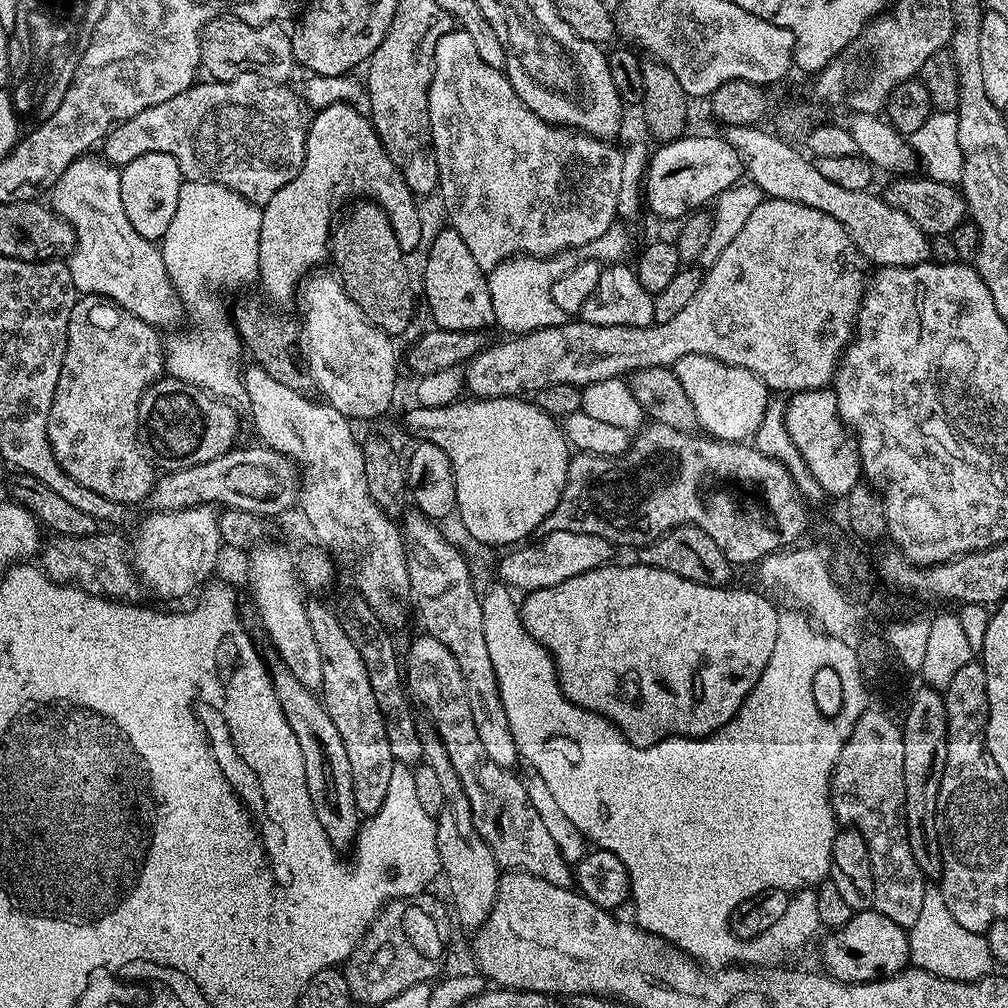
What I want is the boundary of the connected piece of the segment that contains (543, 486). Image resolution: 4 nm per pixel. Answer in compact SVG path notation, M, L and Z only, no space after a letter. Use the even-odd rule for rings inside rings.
M514 396L493 400L464 398L437 408L413 407L404 420L405 426L421 441L440 446L450 458L456 483L455 511L464 523L463 531L491 546L516 546L527 541L531 537L528 535L535 533L558 506L568 481L570 445L557 417L546 414L531 399Z

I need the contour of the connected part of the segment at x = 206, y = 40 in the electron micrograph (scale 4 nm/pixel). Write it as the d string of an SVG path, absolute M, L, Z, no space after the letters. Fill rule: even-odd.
M230 16L212 20L200 35L200 68L208 71L213 81L233 80L242 74L259 76L269 82L284 82L293 75L294 61L291 38L279 23L247 24Z

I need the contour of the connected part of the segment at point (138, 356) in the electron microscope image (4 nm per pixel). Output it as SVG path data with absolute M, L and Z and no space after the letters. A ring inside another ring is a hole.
M81 295L76 301L74 310L70 314L70 326L68 327L68 337L66 338L66 354L62 362L62 370L58 378L58 386L54 390L54 402L50 406L50 418L48 419L48 437L50 438L50 446L56 460L62 466L62 470L66 470L66 474L70 474L70 478L74 478L74 482L82 482L82 486L88 484L86 490L92 491L93 497L100 500L113 500L116 504L136 504L147 501L152 484L148 480L148 473L154 470L151 460L144 454L143 448L140 446L140 431L138 430L138 406L142 402L142 394L156 380L161 379L165 375L164 367L164 349L161 333L153 328L151 324L142 322L142 318L138 318L134 314L128 316L120 316L120 312L116 312L116 304L105 296L89 296Z

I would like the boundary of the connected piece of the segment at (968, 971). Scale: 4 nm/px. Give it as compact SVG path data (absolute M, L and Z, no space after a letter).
M925 887L922 910L918 913L914 926L907 929L907 934L908 958L913 968L920 968L947 980L980 980L993 971L994 961L986 938L979 932L966 930L955 920L939 887Z

